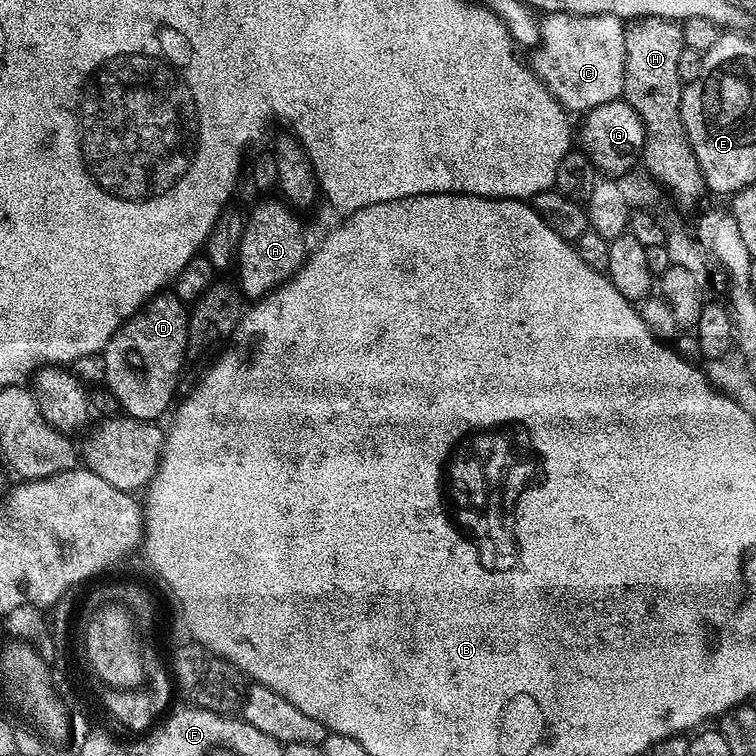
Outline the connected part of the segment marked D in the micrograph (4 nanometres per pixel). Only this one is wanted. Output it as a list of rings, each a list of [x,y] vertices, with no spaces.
[[[175,294],[154,296],[113,334],[104,347],[104,384],[114,394],[117,405],[136,420],[159,421],[159,416],[172,404],[176,379],[186,368],[188,313],[189,309]]]

